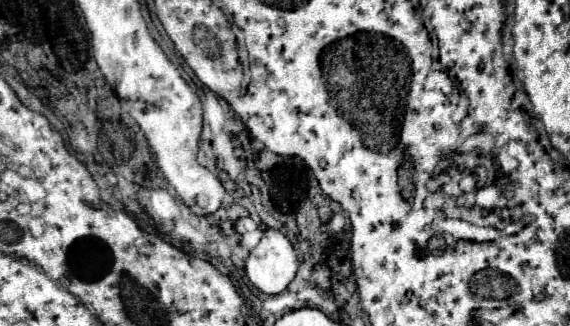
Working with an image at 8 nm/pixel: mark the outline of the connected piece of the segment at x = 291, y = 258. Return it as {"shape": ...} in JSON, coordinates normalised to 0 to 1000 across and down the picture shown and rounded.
{"shape":[[[488,702],[460,709],[456,745],[432,794],[435,856],[470,905],[495,899],[523,831],[523,788],[498,715]]]}

